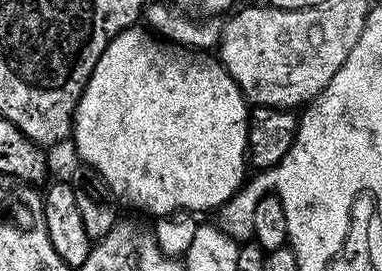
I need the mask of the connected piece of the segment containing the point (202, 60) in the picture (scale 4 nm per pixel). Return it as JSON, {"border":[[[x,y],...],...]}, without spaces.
{"border":[[[131,27],[124,30],[123,33],[116,34],[108,43],[104,55],[100,55],[74,112],[72,142],[74,141],[75,147],[78,148],[79,155],[86,160],[83,162],[100,174],[102,180],[106,182],[106,186],[114,193],[115,198],[121,199],[123,202],[126,200],[128,204],[135,205],[138,209],[147,209],[148,212],[154,213],[153,215],[174,215],[179,211],[189,211],[191,214],[199,215],[198,213],[204,212],[205,209],[220,210],[222,205],[232,199],[234,193],[242,188],[247,180],[246,140],[249,130],[250,109],[247,99],[240,91],[238,84],[232,79],[232,75],[228,75],[228,71],[222,66],[217,56],[206,51],[179,47],[173,43],[163,43],[153,32],[142,27]]]}

